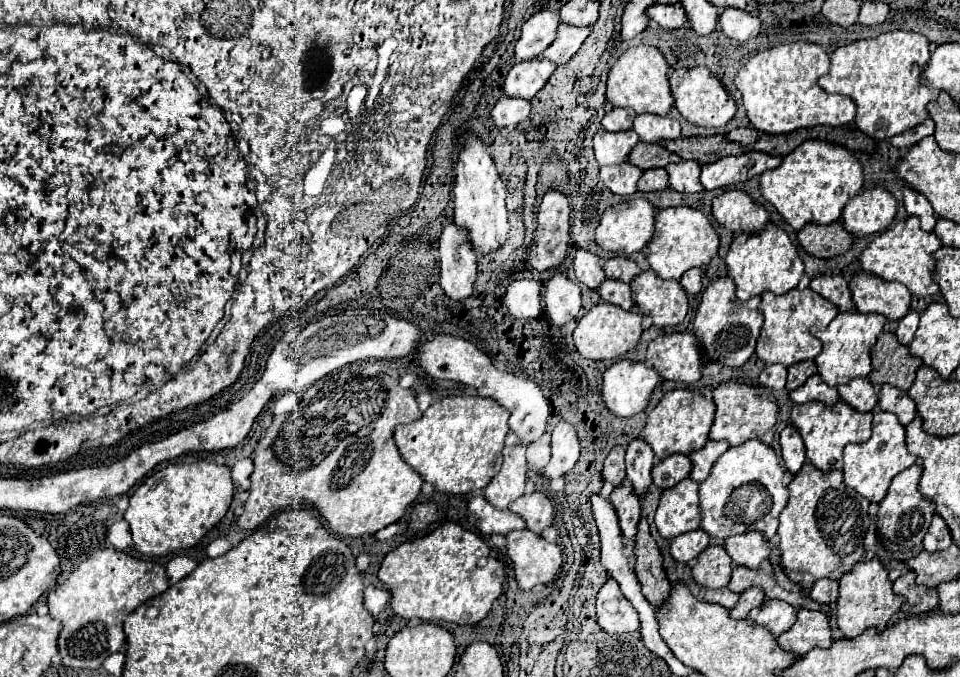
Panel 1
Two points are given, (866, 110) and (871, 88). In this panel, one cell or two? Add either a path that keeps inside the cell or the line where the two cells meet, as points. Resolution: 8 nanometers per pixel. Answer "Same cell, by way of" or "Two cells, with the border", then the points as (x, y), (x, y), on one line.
Same cell, by way of (866, 99)

